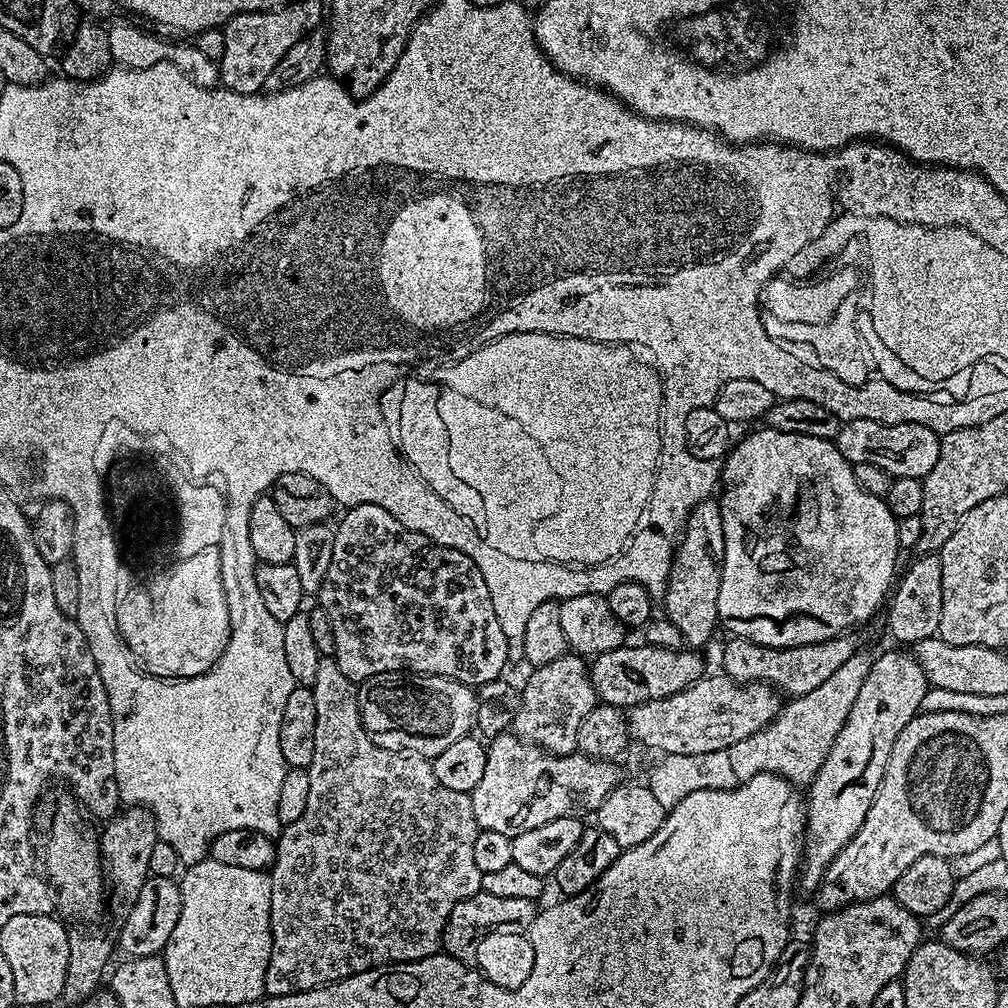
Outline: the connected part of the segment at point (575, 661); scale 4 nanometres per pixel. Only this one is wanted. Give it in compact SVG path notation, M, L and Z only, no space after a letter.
M565 654L554 658L554 662L533 667L531 671L524 688L522 684L519 689L520 709L512 719L515 735L556 756L575 753L578 726L582 726L582 718L586 718L586 714L590 714L590 710L598 703L585 657Z

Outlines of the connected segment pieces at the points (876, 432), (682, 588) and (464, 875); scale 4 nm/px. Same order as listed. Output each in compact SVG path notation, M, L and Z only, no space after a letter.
M855 418L849 422L841 423L840 433L834 441L837 450L846 458L849 464L861 464L870 462L870 466L882 466L894 478L898 476L919 476L921 478L934 470L934 462L938 462L938 450L940 449L940 436L921 424L885 424L883 420L871 418Z
M709 498L698 502L694 510L690 510L680 543L672 556L670 578L662 597L663 615L678 628L683 643L689 649L703 649L712 631L718 628L718 586L723 561L722 510L715 499Z
M321 658L318 662L318 674L310 687L314 694L314 710L318 713L318 722L314 726L314 758L307 769L310 774L310 795L306 801L306 810L302 810L302 818L298 818L298 822L283 825L276 840L276 861L272 863L270 869L272 949L264 983L264 991L270 996L285 996L314 990L321 988L323 984L336 984L342 978L350 978L371 968L381 968L384 964L408 964L412 960L437 955L444 942L444 927L450 910L454 910L458 902L481 891L482 874L474 863L474 838L478 829L471 795L442 786L442 782L434 778L432 761L429 757L416 756L412 752L391 752L375 744L364 729L360 717L356 697L357 685L350 678L346 678L342 670L338 670L335 659Z

